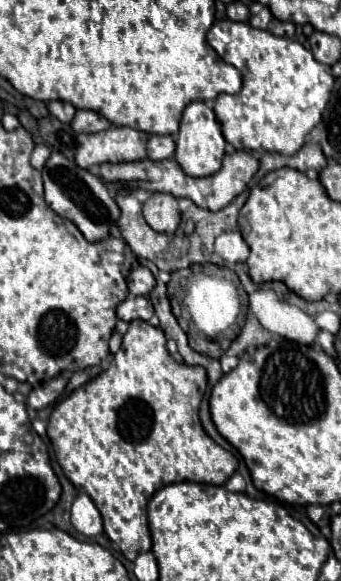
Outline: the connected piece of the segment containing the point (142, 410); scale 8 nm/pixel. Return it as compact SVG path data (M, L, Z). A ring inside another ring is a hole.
M137 319L129 323L123 345L113 355L111 365L57 403L49 417L47 437L63 473L79 493L87 493L93 499L103 517L107 537L119 545L129 561L139 553L151 551L147 501L157 489L177 481L223 485L237 469L237 459L217 445L199 423L199 403L203 399L199 387L207 387L205 369L177 363L165 349L163 331Z

